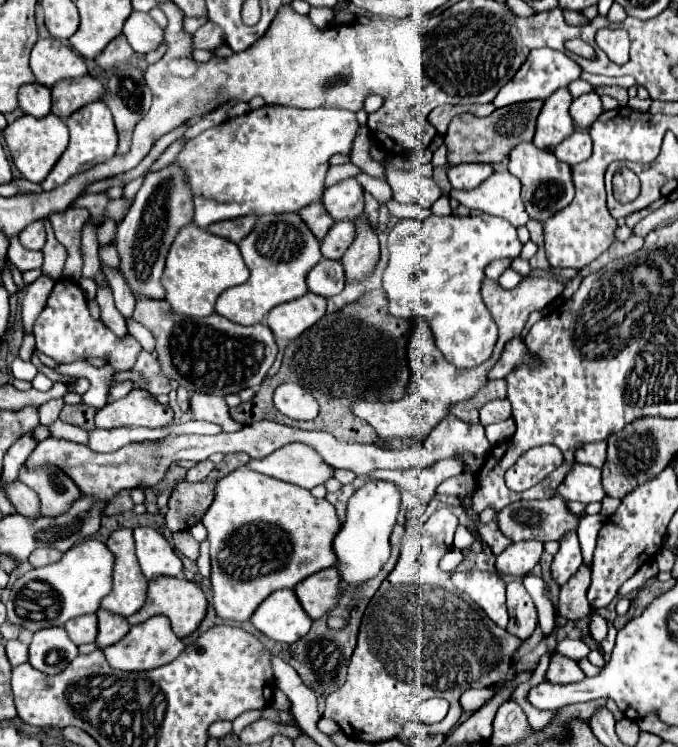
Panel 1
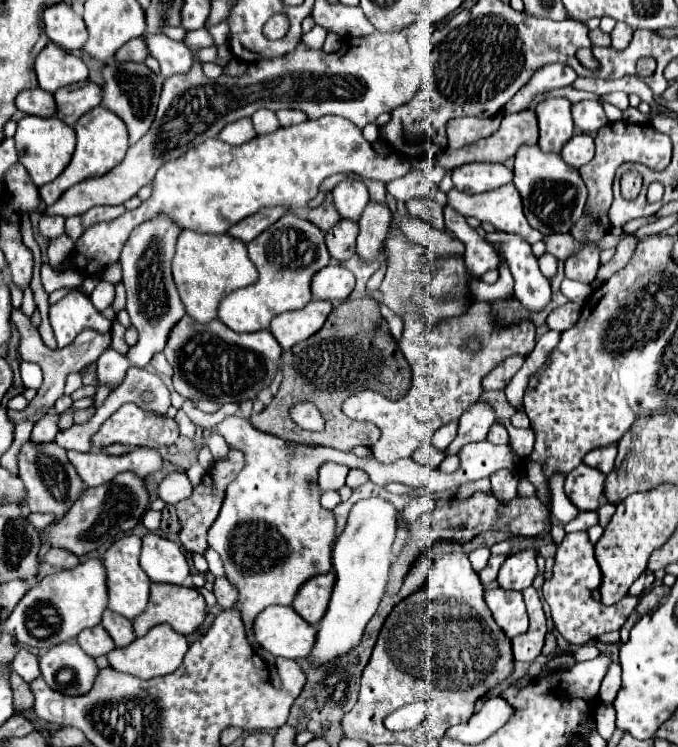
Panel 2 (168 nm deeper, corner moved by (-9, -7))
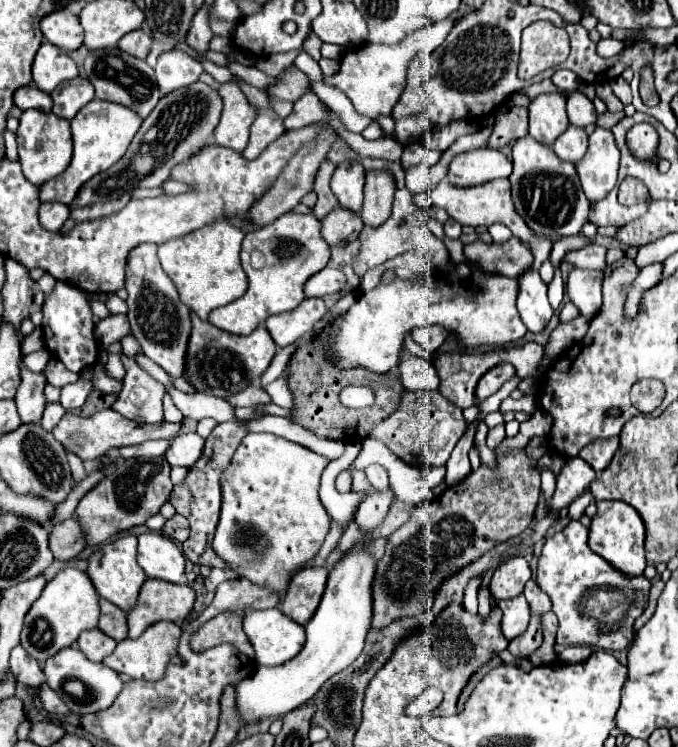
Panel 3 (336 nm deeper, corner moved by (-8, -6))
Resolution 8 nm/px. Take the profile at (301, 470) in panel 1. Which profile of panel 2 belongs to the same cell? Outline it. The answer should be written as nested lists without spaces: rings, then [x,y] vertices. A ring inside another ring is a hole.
[[[325,463],[319,471],[319,487],[321,491],[337,491],[345,485],[345,477],[349,473],[347,465]]]

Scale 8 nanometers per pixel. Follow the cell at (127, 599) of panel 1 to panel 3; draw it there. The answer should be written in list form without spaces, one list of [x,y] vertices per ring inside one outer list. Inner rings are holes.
[[[124,536],[118,538],[106,546],[102,546],[100,550],[96,550],[90,558],[88,558],[88,576],[92,578],[94,588],[98,590],[98,594],[106,600],[110,600],[112,604],[116,604],[120,610],[130,612],[132,606],[136,606],[138,602],[138,592],[146,580],[144,570],[138,566],[136,562],[136,550],[138,550],[138,542],[136,536]]]

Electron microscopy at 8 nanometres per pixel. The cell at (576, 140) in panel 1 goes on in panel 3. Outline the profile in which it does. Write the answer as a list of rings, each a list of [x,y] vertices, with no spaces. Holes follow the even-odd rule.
[[[568,126],[568,130],[554,142],[554,152],[564,162],[578,162],[586,154],[586,148],[588,134],[584,132],[584,128],[578,126]]]

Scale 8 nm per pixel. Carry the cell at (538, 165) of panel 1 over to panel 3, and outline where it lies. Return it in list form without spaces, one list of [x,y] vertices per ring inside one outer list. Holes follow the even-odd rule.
[[[532,136],[516,140],[512,156],[514,156],[514,172],[510,174],[512,198],[524,222],[536,234],[546,238],[580,234],[582,226],[588,220],[590,202],[580,186],[574,164],[560,160],[550,146],[536,142]]]

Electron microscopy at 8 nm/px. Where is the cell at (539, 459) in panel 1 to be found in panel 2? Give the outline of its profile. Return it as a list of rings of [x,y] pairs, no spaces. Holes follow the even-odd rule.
[[[585,463],[575,467],[565,479],[565,495],[579,511],[597,511],[603,487],[605,475]]]

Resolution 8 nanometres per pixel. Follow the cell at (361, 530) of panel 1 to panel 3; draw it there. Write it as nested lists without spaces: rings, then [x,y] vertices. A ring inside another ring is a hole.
[[[386,490],[386,492],[376,492],[374,496],[366,498],[360,504],[354,522],[360,526],[362,540],[356,542],[330,570],[322,602],[316,614],[306,624],[308,640],[302,652],[296,658],[288,660],[286,664],[274,668],[258,666],[256,672],[244,682],[240,682],[240,686],[236,688],[236,708],[240,712],[242,726],[256,724],[258,720],[268,716],[278,718],[306,704],[332,674],[350,666],[362,652],[372,622],[372,582],[378,564],[378,560],[372,556],[370,550],[374,544],[372,532],[384,522],[390,502],[392,502],[392,492]]]

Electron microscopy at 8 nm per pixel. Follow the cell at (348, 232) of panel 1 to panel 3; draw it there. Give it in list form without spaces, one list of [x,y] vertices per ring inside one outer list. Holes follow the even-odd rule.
[[[336,208],[322,220],[322,238],[330,246],[344,246],[360,236],[360,228],[362,222],[358,214],[344,208]]]

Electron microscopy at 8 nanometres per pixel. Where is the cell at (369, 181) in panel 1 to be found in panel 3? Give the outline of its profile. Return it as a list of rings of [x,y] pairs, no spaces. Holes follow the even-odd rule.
[[[510,238],[500,246],[476,240],[464,246],[464,254],[466,262],[480,266],[484,272],[508,278],[518,278],[520,270],[526,270],[532,264],[532,252],[518,238]]]

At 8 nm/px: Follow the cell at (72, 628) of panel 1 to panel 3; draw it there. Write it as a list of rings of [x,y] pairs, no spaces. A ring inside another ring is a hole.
[[[100,628],[94,630],[86,630],[84,634],[80,634],[78,638],[78,648],[92,660],[92,662],[102,662],[104,656],[112,654],[112,650],[116,648],[116,642],[106,636]]]

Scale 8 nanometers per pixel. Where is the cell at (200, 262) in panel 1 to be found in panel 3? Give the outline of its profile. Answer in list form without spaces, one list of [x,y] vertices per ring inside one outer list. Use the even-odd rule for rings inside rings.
[[[216,220],[214,224],[194,230],[184,238],[160,244],[158,256],[162,268],[176,284],[180,300],[190,310],[194,310],[202,320],[206,320],[214,308],[224,306],[246,292],[248,276],[240,266],[242,240],[244,240],[242,228],[232,226],[228,220]]]

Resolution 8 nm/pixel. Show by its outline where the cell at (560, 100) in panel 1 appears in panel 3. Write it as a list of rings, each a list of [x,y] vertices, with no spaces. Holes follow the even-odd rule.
[[[540,94],[530,104],[530,136],[552,146],[554,140],[570,126],[566,116],[564,94]]]

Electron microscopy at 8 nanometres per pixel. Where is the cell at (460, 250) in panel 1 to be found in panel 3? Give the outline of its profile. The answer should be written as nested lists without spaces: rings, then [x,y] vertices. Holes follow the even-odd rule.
[[[528,268],[518,276],[518,312],[530,332],[540,332],[552,318],[552,306],[546,296],[546,284],[536,268]]]

